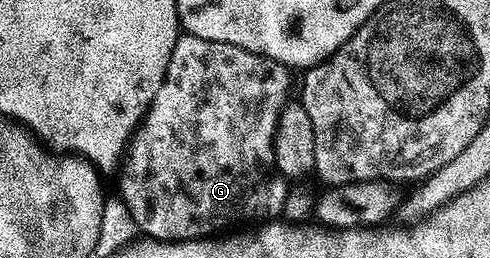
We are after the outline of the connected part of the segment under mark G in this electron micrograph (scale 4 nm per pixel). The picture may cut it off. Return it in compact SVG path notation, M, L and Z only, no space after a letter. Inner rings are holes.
M181 34L176 39L176 45L174 46L174 54L170 54L170 66L166 66L166 78L162 82L162 90L158 90L158 94L154 96L154 102L151 108L148 109L147 115L144 116L143 123L136 129L130 141L130 145L126 150L126 161L122 166L122 173L124 172L124 182L120 186L120 193L118 193L119 199L122 200L130 210L130 214L133 215L134 221L136 221L139 231L143 233L147 239L150 240L167 240L169 242L175 242L177 240L203 240L205 238L215 237L217 234L223 233L225 230L235 229L237 226L252 226L257 222L272 222L277 219L283 213L284 203L288 197L290 191L289 181L285 180L284 175L278 170L276 165L276 159L274 158L274 134L276 128L280 124L280 115L282 114L284 107L289 103L290 97L293 95L294 84L292 88L292 76L287 64L279 64L276 60L266 58L262 54L254 54L250 50L242 50L242 46L230 46L230 42L210 42L210 38L198 38L197 36L190 36L187 34Z

